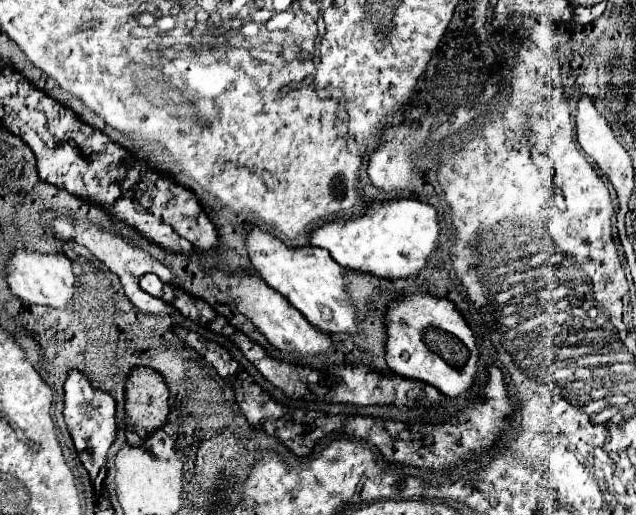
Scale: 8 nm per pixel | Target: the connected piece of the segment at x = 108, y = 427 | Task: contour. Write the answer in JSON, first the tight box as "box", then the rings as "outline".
{"box":[65,369,115,475],"outline":[[[71,369],[65,379],[65,423],[69,427],[69,433],[75,441],[75,447],[79,451],[83,467],[95,475],[101,467],[105,467],[107,451],[115,439],[115,401],[109,393],[95,389],[91,381],[77,369]]]}

